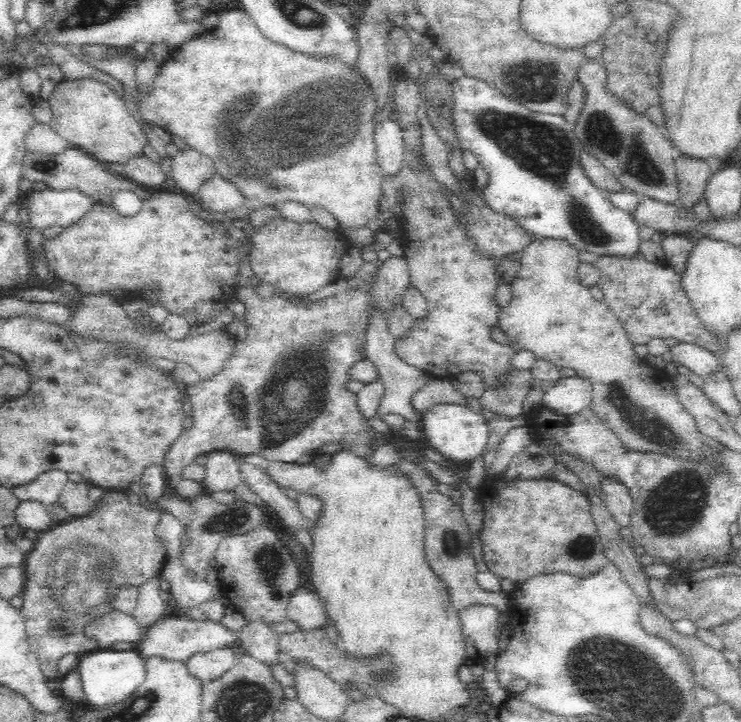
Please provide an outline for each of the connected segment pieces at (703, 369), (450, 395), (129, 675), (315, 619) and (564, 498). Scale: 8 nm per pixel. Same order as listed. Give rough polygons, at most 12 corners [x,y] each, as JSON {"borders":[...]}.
{"borders":[[[680,342],[668,348],[672,360],[702,378],[716,372],[714,352]],[[434,378],[412,398],[418,414],[436,404],[468,408],[468,400],[450,384]],[[136,650],[80,658],[84,700],[114,706],[146,682]],[[300,588],[288,604],[288,620],[300,632],[330,622],[316,592]],[[484,480],[480,544],[516,586],[608,564],[580,490]]]}

